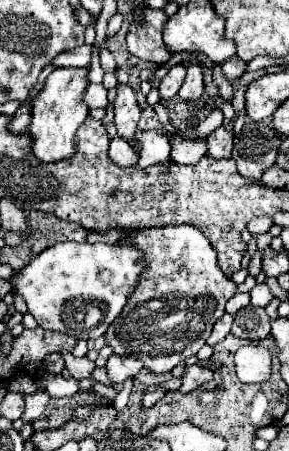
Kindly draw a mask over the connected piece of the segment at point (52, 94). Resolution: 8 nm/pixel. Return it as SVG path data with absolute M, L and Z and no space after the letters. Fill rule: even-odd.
M58 69L46 79L44 89L32 103L32 121L28 135L32 137L30 153L42 163L56 163L74 157L76 153L76 131L88 117L88 107L82 101L82 93L88 85L86 69Z

